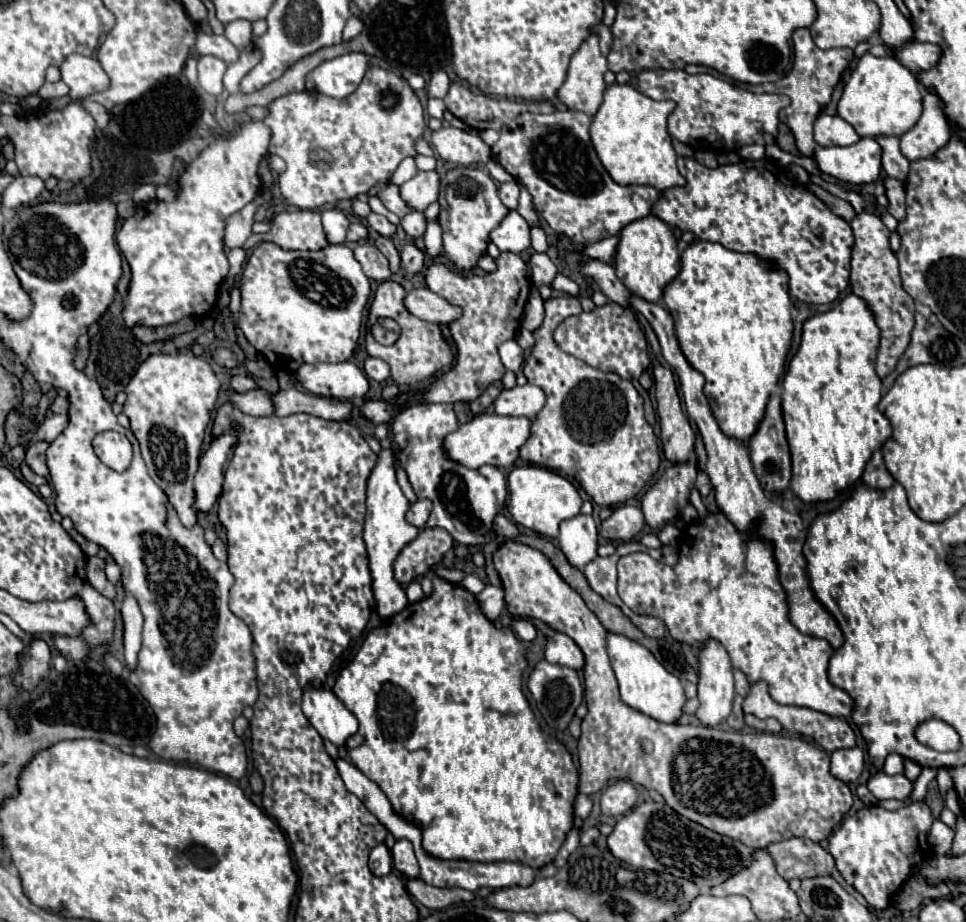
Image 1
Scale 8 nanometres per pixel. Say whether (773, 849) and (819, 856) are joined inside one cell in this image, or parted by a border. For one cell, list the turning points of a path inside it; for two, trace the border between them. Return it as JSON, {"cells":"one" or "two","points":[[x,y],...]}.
{"cells":"one","points":[[819,852]]}

